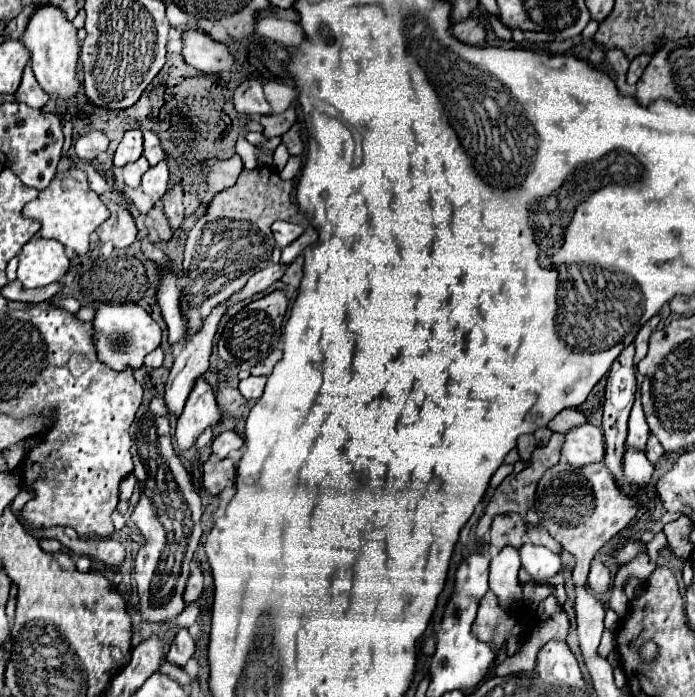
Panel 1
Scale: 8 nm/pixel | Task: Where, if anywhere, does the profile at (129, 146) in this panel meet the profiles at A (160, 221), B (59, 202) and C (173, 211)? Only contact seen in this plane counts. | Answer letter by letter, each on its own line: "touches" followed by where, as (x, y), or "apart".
A: apart
B: apart
C: apart

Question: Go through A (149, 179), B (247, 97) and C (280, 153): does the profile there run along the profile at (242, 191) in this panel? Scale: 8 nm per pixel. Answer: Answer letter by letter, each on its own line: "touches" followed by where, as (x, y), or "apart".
A: apart
B: apart
C: touches (275, 168)

